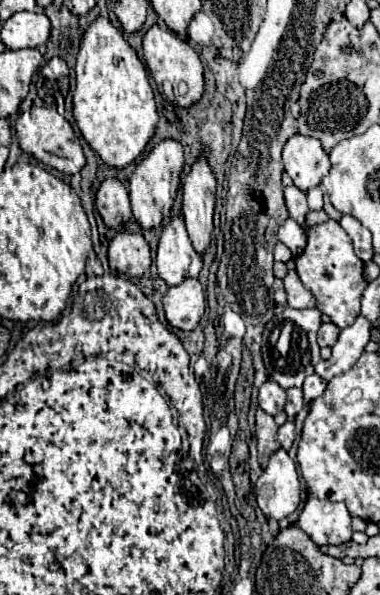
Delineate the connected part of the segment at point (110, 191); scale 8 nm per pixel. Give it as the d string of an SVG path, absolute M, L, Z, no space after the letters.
M106 178L96 192L96 210L108 228L122 228L130 216L130 198L126 186L118 178Z

